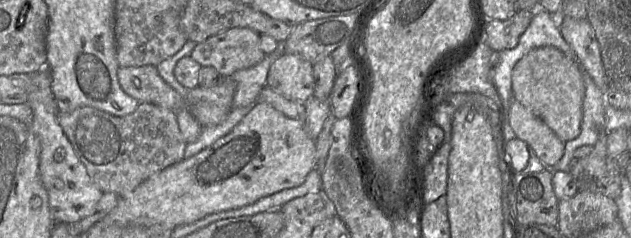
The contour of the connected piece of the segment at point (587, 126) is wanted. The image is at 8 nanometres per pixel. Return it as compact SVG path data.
M582 66L581 74L585 87L581 131L577 138L565 142L564 155L559 162L552 167L547 167L552 173L569 172L572 160L575 160L574 151L583 145L594 146L599 139L600 131L605 129L606 98Z

